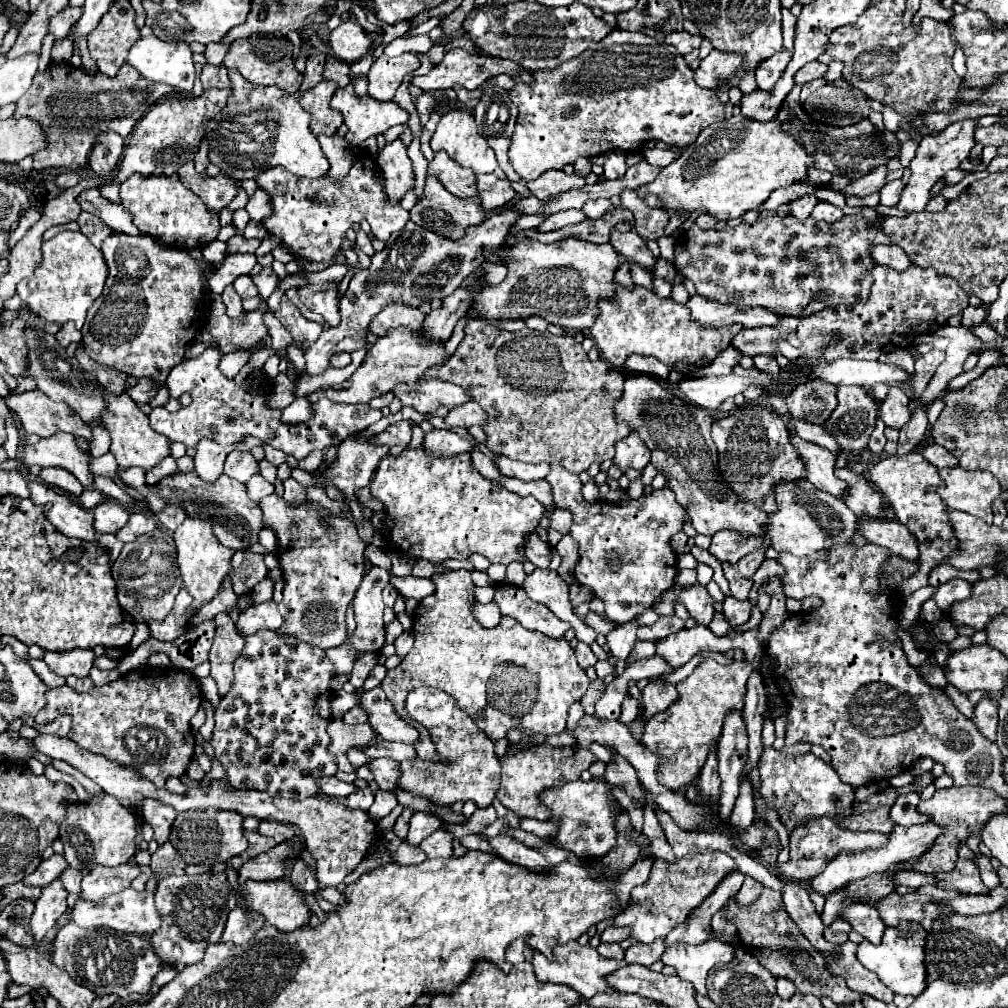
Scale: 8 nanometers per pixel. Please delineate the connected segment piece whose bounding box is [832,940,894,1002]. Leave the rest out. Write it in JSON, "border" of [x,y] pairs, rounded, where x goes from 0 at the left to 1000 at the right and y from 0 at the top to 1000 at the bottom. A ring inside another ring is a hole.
{"border":[[[841,933],[839,937],[835,937],[833,946],[835,946],[835,950],[831,950],[825,956],[825,964],[829,968],[835,968],[839,972],[839,976],[849,984],[857,984],[857,986],[863,986],[871,992],[885,994],[887,984],[883,984],[883,980],[879,980],[879,976],[875,976],[867,964],[855,960],[855,956],[851,954],[847,935]]]}

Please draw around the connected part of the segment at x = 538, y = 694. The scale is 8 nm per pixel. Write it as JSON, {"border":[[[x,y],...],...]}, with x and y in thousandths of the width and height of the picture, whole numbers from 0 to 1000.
{"border":[[[464,565],[431,569],[429,577],[433,587],[417,595],[409,611],[411,643],[377,677],[393,708],[401,710],[403,687],[415,681],[433,681],[446,687],[474,722],[494,738],[494,750],[502,748],[502,740],[496,738],[504,738],[502,726],[510,720],[520,726],[556,728],[562,722],[563,702],[579,690],[585,679],[563,637],[522,625],[510,613],[498,613],[488,625],[476,623],[464,605],[464,589],[470,583]]]}

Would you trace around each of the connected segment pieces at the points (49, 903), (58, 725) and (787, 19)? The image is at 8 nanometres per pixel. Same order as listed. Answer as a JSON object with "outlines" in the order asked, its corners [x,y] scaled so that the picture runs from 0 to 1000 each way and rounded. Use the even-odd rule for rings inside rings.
{"outlines":[[[[54,873],[52,877],[42,881],[40,891],[34,895],[34,907],[30,911],[30,921],[34,927],[34,935],[40,937],[46,929],[46,925],[56,917],[56,913],[65,903],[65,883],[62,881],[60,873]]],[[[62,708],[62,710],[58,710],[54,716],[46,719],[35,718],[34,722],[39,727],[67,730],[67,726],[69,726],[69,720],[71,720],[71,712],[69,712],[69,708]]],[[[776,8],[775,14],[777,47],[782,51],[787,52],[791,18],[785,13],[784,9]]]]}

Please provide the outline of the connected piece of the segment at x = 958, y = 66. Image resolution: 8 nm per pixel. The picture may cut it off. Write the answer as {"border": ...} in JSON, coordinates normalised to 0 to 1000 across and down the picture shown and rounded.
{"border":[[[949,45],[946,56],[944,58],[944,64],[950,75],[954,77],[957,74],[959,67],[955,50],[951,45]]]}

